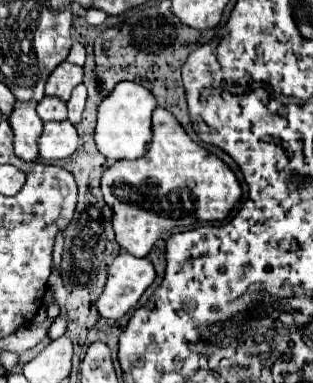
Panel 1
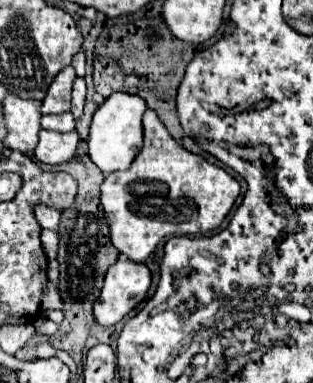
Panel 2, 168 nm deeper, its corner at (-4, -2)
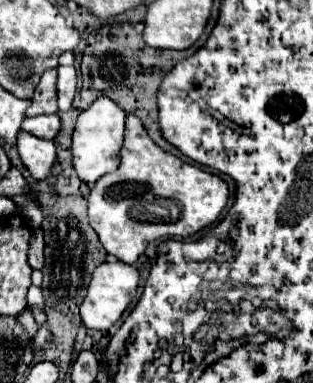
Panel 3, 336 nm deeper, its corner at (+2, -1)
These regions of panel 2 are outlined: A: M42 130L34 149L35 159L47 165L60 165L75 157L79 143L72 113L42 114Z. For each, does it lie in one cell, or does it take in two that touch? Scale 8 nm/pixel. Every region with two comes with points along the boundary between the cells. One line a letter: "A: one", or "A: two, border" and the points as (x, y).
A: two, border (42, 129), (46, 128), (60, 132), (74, 130)

